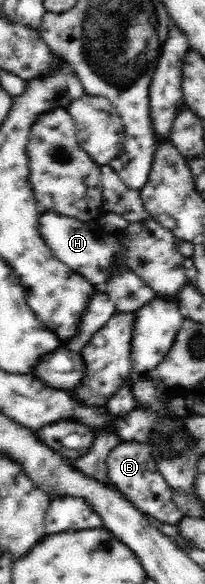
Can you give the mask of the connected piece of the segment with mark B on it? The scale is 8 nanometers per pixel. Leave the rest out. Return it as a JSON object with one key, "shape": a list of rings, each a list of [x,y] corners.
{"shape":[[[136,440],[122,441],[110,451],[107,460],[108,482],[125,496],[125,498],[142,514],[162,523],[177,525],[185,516],[175,506],[172,495],[164,477],[156,468],[156,461],[148,443]]]}

